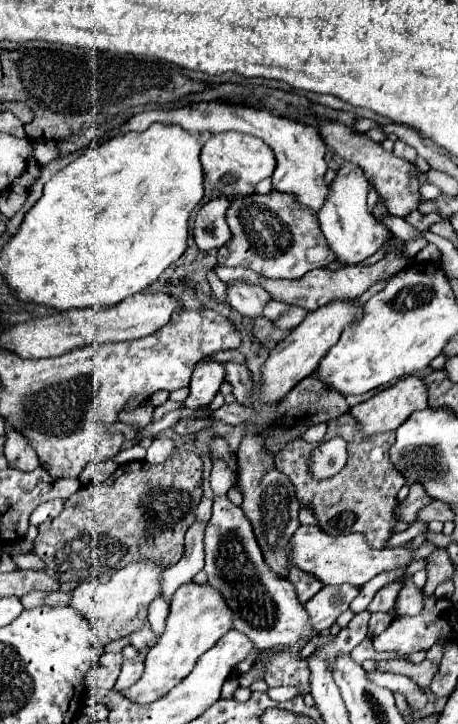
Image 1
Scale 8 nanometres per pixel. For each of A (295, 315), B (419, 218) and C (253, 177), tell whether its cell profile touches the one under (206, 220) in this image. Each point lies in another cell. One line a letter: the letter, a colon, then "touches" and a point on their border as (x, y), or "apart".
A: apart
B: apart
C: touches (222, 196)

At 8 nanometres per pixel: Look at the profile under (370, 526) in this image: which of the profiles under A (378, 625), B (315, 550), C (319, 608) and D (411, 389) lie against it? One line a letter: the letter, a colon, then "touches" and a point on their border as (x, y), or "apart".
A: apart
B: touches (350, 533)
C: apart
D: touches (363, 430)

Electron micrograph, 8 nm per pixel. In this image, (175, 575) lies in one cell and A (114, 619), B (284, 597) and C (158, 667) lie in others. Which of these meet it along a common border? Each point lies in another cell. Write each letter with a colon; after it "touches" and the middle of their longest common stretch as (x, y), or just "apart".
A: touches (160, 580)
B: touches (203, 546)
C: touches (178, 587)

